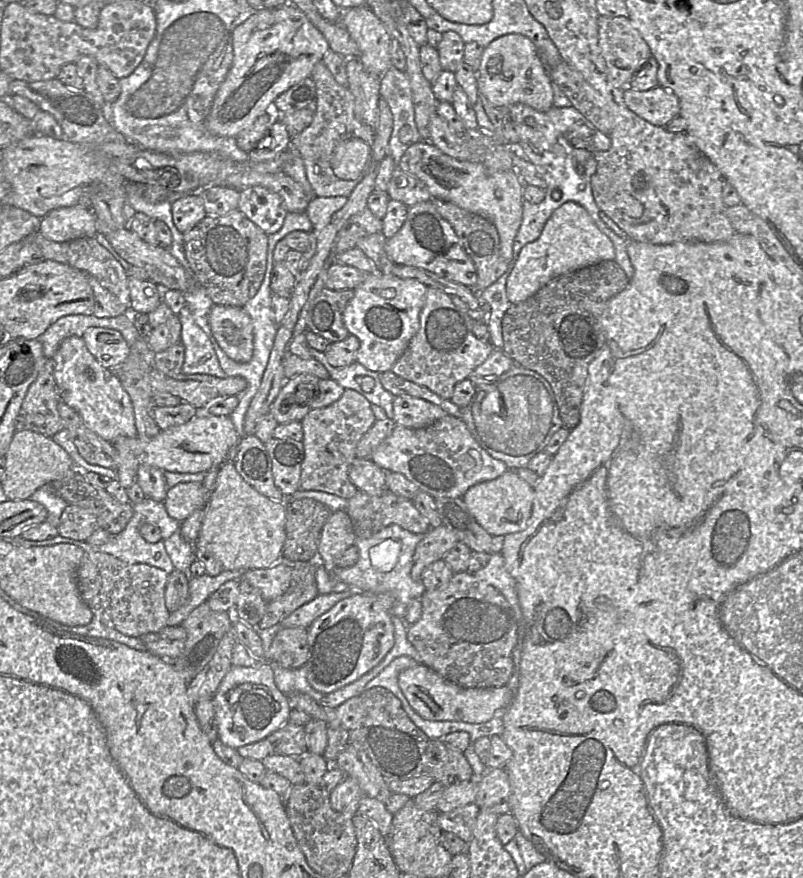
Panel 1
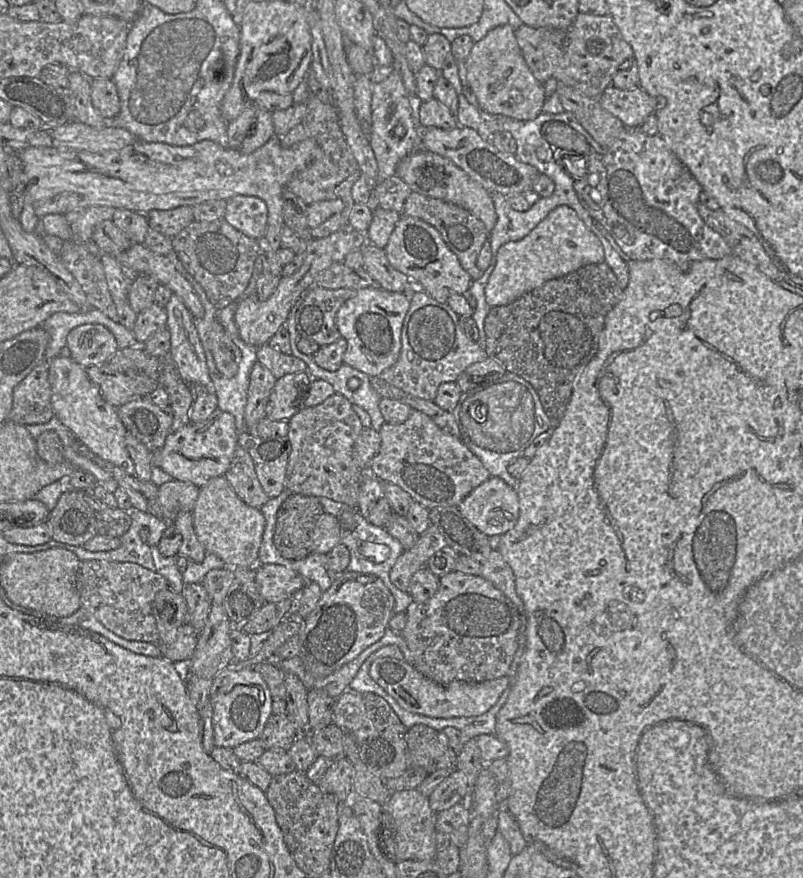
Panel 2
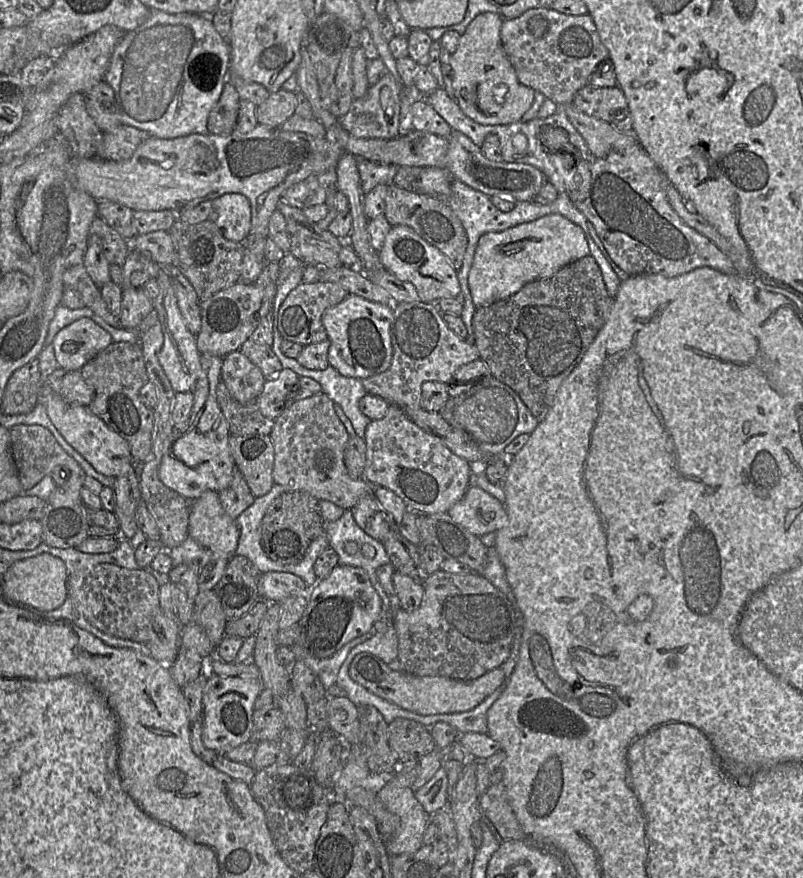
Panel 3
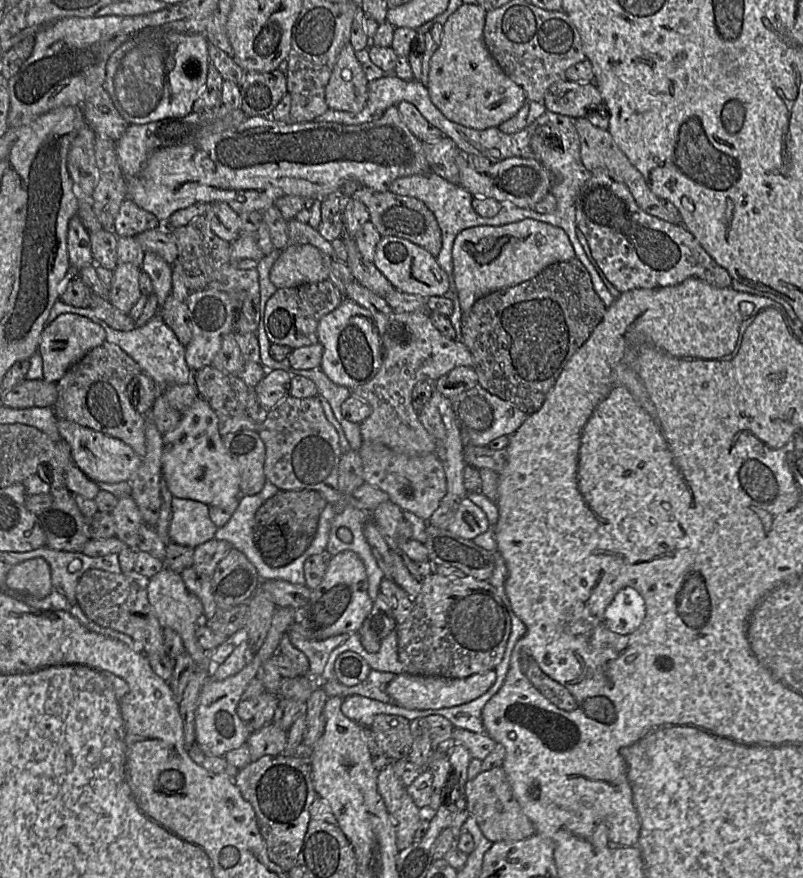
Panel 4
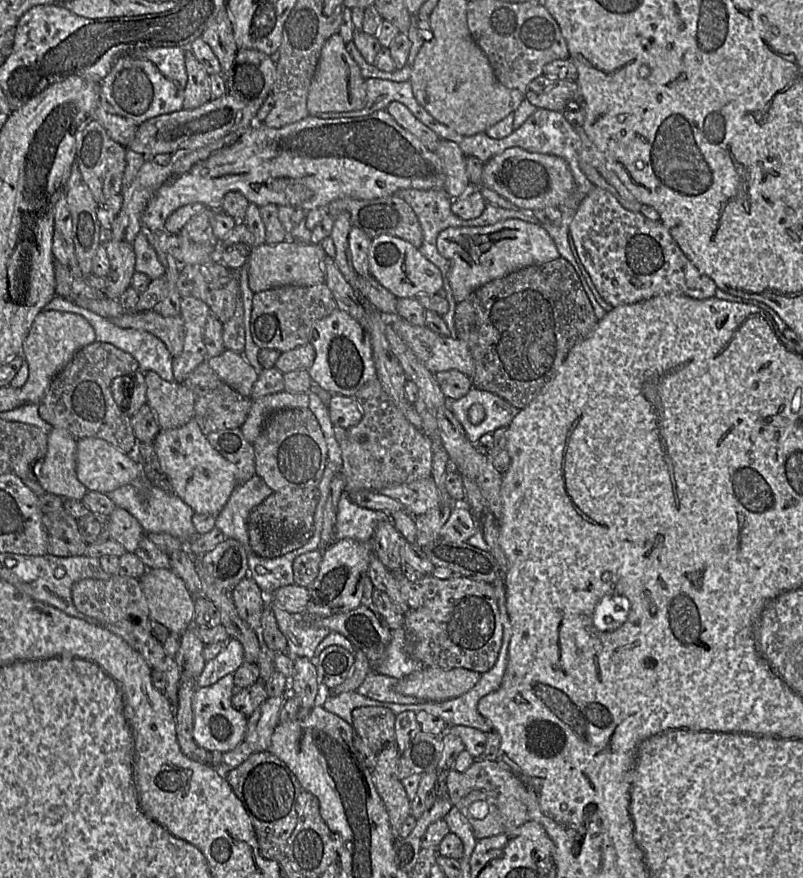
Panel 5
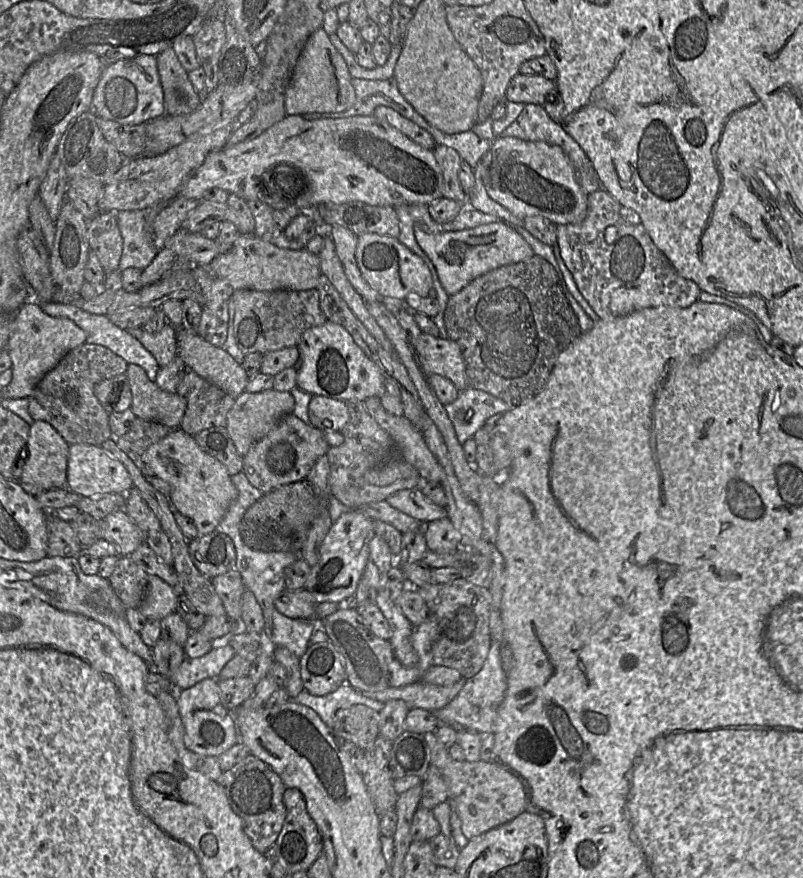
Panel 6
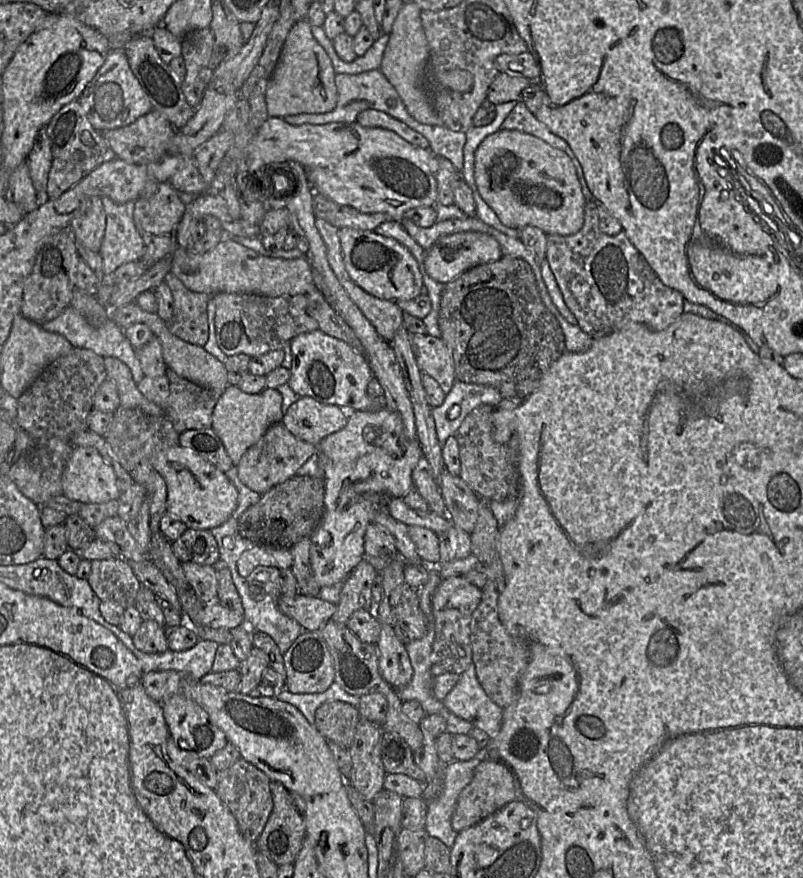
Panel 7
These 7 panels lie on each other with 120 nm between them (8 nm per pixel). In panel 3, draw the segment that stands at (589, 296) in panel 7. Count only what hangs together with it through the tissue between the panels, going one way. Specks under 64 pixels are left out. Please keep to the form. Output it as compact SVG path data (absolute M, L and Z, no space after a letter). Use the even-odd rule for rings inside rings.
M641 147L611 152L604 158L595 157L593 160L573 157L574 161L567 161L566 170L560 166L560 160L567 158L556 158L556 173L572 204L586 217L599 236L607 252L608 262L614 262L629 276L659 274L676 277L701 267L728 275L737 274L731 260L712 241L687 226L674 211L667 199L667 188L671 185L669 180Z

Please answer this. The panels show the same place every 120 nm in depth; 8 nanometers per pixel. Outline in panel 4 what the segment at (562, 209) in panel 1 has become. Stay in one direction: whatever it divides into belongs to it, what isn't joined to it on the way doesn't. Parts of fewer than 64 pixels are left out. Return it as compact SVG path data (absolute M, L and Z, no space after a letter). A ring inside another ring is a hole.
M534 219L464 229L455 237L451 254L452 275L462 312L488 293L530 280L552 264L575 258L573 246L562 228Z

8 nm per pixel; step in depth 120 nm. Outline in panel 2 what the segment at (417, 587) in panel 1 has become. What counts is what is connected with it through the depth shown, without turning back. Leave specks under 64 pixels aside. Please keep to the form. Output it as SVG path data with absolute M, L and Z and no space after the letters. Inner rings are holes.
M366 520L352 531L343 531L341 544L345 545L350 551L350 563L345 571L371 574L380 578L392 593L395 604L393 614L405 612L407 607L413 602L408 592L396 588L389 578L389 573L398 557L405 551L401 543L393 538L383 527L378 527L368 523Z

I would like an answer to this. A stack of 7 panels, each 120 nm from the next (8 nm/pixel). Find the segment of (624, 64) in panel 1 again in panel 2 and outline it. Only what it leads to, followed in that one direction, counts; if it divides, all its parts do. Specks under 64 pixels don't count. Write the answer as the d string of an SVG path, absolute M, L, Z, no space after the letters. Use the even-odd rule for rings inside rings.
M579 13L573 24L565 30L534 28L523 24L514 32L527 66L538 82L542 84L554 78L558 83L574 88L589 98L599 98L608 87L612 86L613 77L619 67L634 56L632 47L623 39L610 15Z

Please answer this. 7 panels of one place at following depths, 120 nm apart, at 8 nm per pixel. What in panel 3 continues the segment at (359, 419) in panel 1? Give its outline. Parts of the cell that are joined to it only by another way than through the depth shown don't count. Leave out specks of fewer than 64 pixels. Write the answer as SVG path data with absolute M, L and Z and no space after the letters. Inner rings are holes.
M324 393L315 394L302 400L292 402L274 419L269 437L274 447L273 481L285 488L285 491L305 491L318 500L327 500L344 510L351 510L358 500L374 493L374 486L364 478L353 479L344 464L344 451L349 435L344 424L334 410L334 402Z

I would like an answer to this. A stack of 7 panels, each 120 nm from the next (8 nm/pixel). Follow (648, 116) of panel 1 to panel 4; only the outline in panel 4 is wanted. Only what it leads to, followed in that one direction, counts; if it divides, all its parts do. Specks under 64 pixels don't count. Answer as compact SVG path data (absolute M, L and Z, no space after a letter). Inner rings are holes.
M563 80L550 86L543 104L550 112L584 118L590 110L601 107L603 100L594 83Z

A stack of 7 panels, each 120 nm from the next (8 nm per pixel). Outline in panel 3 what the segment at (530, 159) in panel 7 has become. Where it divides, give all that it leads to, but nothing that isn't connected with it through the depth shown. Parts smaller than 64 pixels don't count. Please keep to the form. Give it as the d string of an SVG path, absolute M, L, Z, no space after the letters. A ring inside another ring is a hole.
M451 130L447 138L445 168L452 177L468 187L489 197L501 197L515 202L530 202L546 183L544 174L536 167L523 163L496 162L489 160L480 147L460 132Z

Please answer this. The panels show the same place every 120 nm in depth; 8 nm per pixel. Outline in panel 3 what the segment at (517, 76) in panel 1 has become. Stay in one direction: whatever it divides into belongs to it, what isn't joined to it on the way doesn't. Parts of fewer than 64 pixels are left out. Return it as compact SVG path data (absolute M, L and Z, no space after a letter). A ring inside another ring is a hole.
M484 12L478 14L467 26L465 32L461 34L459 43L457 46L457 49L454 53L450 55L449 65L452 70L452 88L453 88L453 98L462 110L462 112L474 120L475 122L483 125L506 125L506 124L512 124L516 122L520 122L523 115L529 110L531 105L533 104L534 98L535 98L535 91L523 84L521 84L517 78L516 72L505 53L501 37L500 37L500 31L501 26L503 24L504 18L498 14L498 13L492 13L492 12Z

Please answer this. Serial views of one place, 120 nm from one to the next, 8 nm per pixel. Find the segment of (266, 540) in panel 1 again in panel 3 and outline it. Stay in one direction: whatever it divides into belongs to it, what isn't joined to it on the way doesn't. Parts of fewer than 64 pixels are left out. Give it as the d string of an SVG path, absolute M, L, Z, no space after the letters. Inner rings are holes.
M206 490L192 501L188 533L205 549L228 557L236 552L239 527L222 508L219 492Z

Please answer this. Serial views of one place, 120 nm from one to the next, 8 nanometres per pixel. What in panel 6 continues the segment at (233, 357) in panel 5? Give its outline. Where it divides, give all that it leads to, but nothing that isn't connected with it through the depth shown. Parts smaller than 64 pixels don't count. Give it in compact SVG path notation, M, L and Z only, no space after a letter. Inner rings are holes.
M177 328L177 355L187 368L233 397L245 391L250 379L224 348L201 338L193 328Z

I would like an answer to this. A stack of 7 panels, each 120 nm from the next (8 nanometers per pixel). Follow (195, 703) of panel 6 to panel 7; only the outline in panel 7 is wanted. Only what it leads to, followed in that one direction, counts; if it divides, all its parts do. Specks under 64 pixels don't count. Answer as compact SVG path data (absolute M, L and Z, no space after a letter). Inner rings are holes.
M175 694L162 702L170 737L177 748L203 758L211 758L227 744L225 733L214 725L196 702Z

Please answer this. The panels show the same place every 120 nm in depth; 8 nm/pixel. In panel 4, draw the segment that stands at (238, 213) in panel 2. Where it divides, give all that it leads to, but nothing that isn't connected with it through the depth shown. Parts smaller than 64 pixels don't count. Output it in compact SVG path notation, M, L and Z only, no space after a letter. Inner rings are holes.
M226 202L209 203L204 216L212 231L227 242L233 242L243 233L239 214Z

